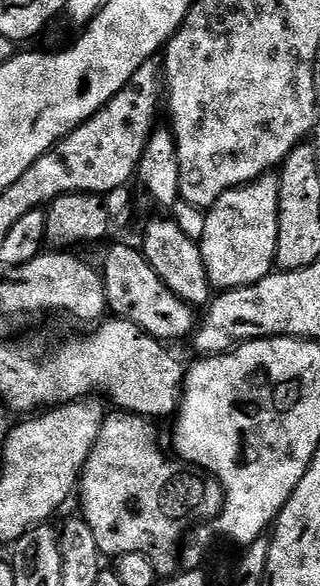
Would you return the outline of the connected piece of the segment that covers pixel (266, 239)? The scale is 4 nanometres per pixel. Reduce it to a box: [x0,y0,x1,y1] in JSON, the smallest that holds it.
[199,172,280,291]

